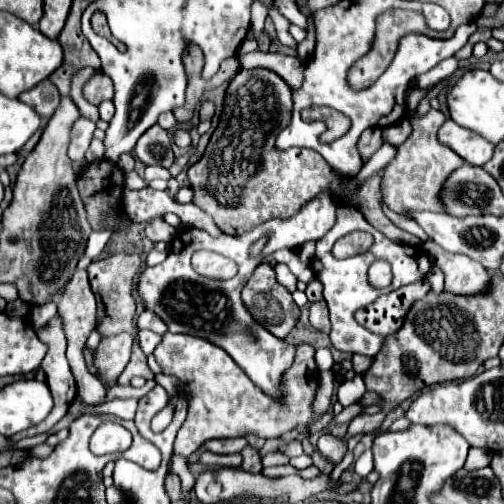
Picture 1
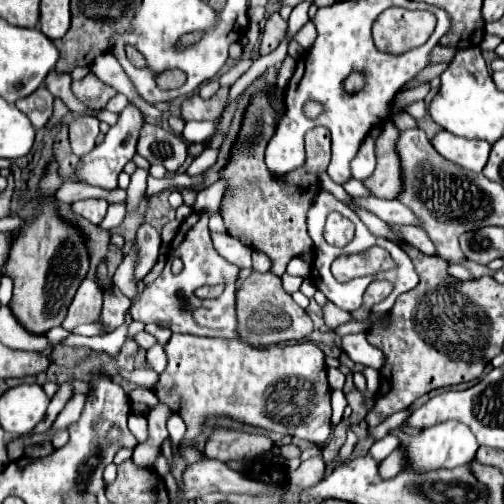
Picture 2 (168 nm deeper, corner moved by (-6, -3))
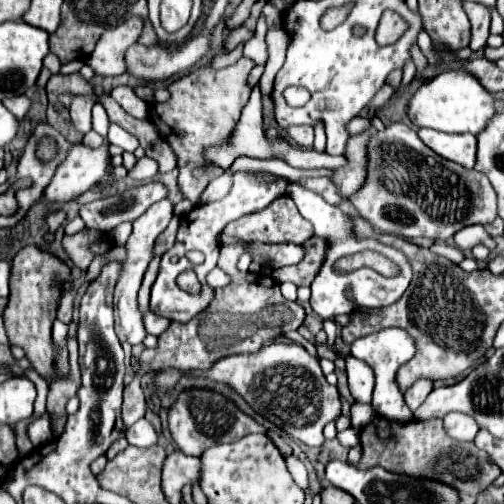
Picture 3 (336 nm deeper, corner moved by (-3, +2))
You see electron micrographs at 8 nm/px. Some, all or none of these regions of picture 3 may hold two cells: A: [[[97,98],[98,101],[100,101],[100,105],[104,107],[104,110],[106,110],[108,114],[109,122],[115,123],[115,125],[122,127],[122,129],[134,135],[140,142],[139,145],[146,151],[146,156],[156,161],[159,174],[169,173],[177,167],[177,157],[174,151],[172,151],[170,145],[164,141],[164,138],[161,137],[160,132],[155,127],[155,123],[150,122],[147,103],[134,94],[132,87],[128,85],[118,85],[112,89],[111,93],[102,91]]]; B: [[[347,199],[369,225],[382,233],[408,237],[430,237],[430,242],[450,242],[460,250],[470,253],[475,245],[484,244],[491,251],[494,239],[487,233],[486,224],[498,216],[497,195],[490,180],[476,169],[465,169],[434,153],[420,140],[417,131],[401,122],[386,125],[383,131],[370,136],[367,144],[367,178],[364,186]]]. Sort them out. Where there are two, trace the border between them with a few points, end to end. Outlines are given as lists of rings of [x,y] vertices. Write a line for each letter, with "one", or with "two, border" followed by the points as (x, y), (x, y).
A: two, border (111, 93), (110, 95), (129, 114), (137, 118), (148, 119)
B: two, border (483, 226), (480, 223), (463, 226), (453, 236), (453, 239)

